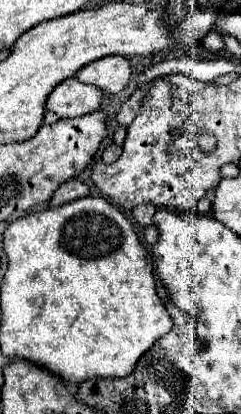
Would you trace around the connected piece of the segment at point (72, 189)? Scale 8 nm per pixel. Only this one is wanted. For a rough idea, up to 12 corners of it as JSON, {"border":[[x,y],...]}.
{"border":[[70,179],[56,189],[50,207],[86,197],[88,185]]}

